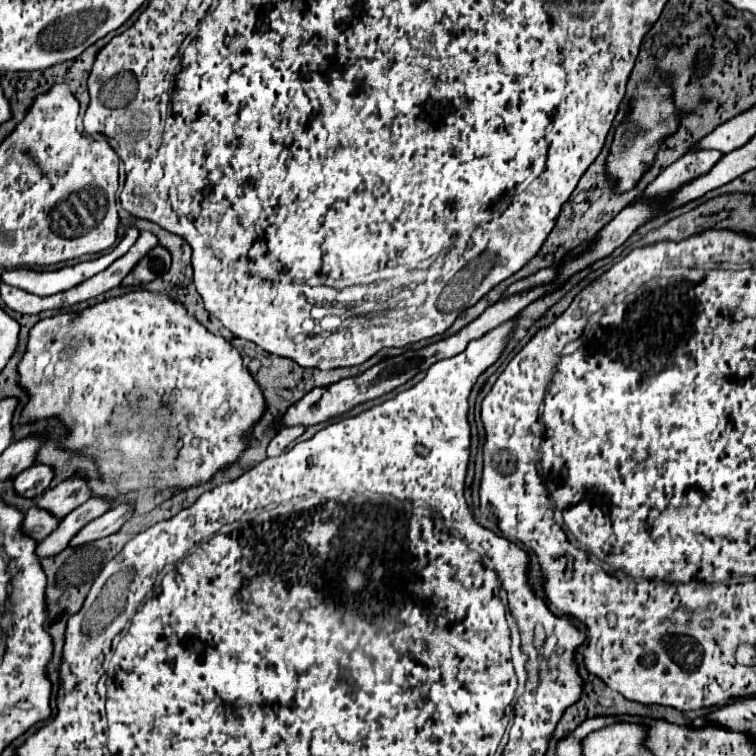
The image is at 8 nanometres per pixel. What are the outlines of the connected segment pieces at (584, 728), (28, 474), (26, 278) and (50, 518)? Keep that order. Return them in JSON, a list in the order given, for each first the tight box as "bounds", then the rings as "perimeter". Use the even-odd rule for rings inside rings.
[{"bounds":[573,720,595,742],"perimeter":[[[583,720],[575,730],[573,730],[573,738],[577,740],[577,742],[581,742],[581,736],[587,736],[589,732],[593,732],[595,730],[595,720]]]},{"bounds":[15,464,55,498],"perimeter":[[[33,464],[31,468],[23,470],[15,478],[15,490],[21,496],[27,496],[27,498],[41,496],[49,488],[53,476],[55,476],[55,470],[51,466],[47,466],[47,464]]]},{"bounds":[1,228,139,296],"perimeter":[[[129,228],[123,236],[123,240],[105,256],[97,258],[97,260],[87,260],[87,262],[79,262],[75,266],[65,266],[61,270],[55,272],[31,272],[31,270],[5,270],[1,274],[3,282],[15,288],[21,288],[25,292],[37,294],[37,296],[53,296],[65,290],[75,288],[77,284],[89,280],[91,276],[99,274],[101,270],[109,268],[117,258],[121,258],[123,254],[127,254],[127,250],[135,244],[135,240],[139,238],[139,230],[137,228]]]},{"bounds":[23,506,61,542],"perimeter":[[[33,506],[33,508],[29,508],[25,512],[23,532],[27,532],[37,542],[41,542],[41,540],[45,540],[59,526],[59,522],[61,522],[61,518],[49,514],[49,510],[41,510],[41,508]]]}]

